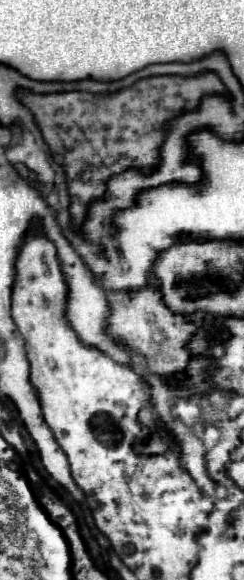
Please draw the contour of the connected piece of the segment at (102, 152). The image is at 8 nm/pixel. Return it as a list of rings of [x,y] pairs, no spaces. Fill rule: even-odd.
[[[202,73],[196,77],[148,77],[110,95],[80,91],[36,95],[20,91],[18,99],[34,113],[54,161],[66,171],[68,193],[72,197],[70,213],[78,227],[84,221],[86,207],[104,195],[110,175],[128,167],[140,167],[150,173],[158,165],[158,147],[164,139],[164,123],[176,117],[182,109],[196,109],[200,97],[208,93],[226,93],[226,87],[216,73]]]

